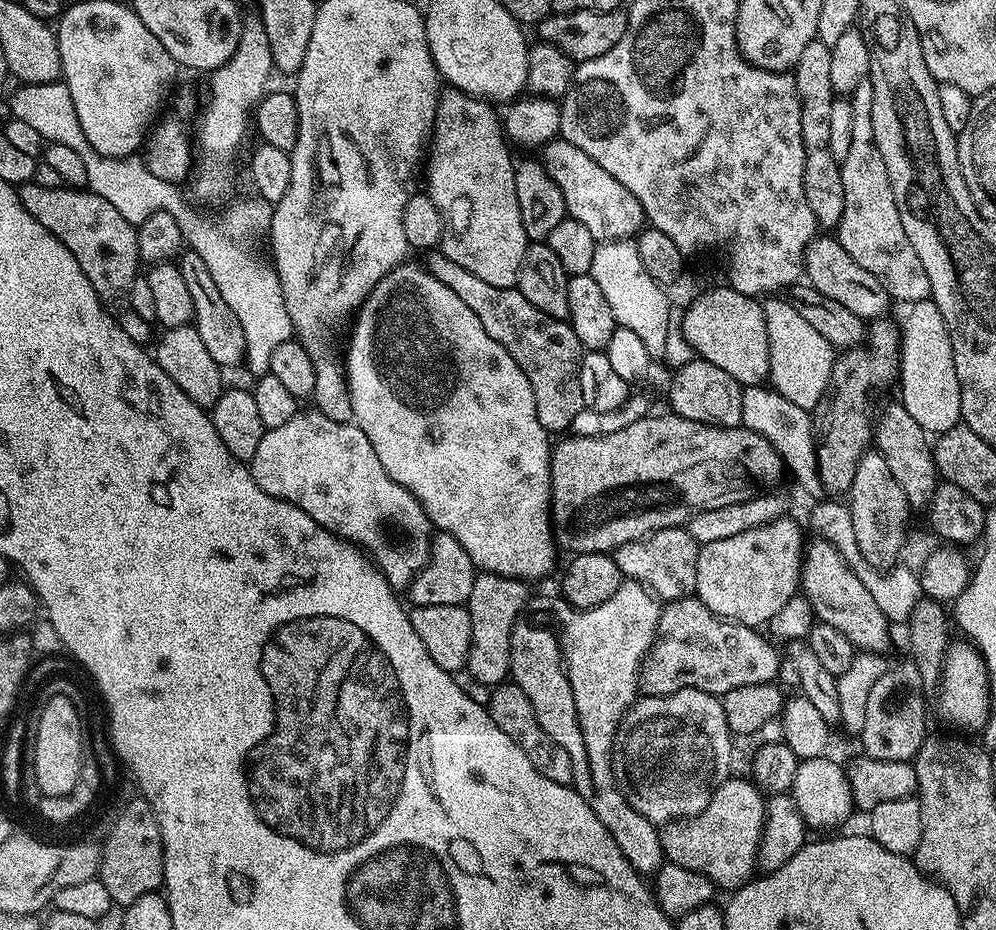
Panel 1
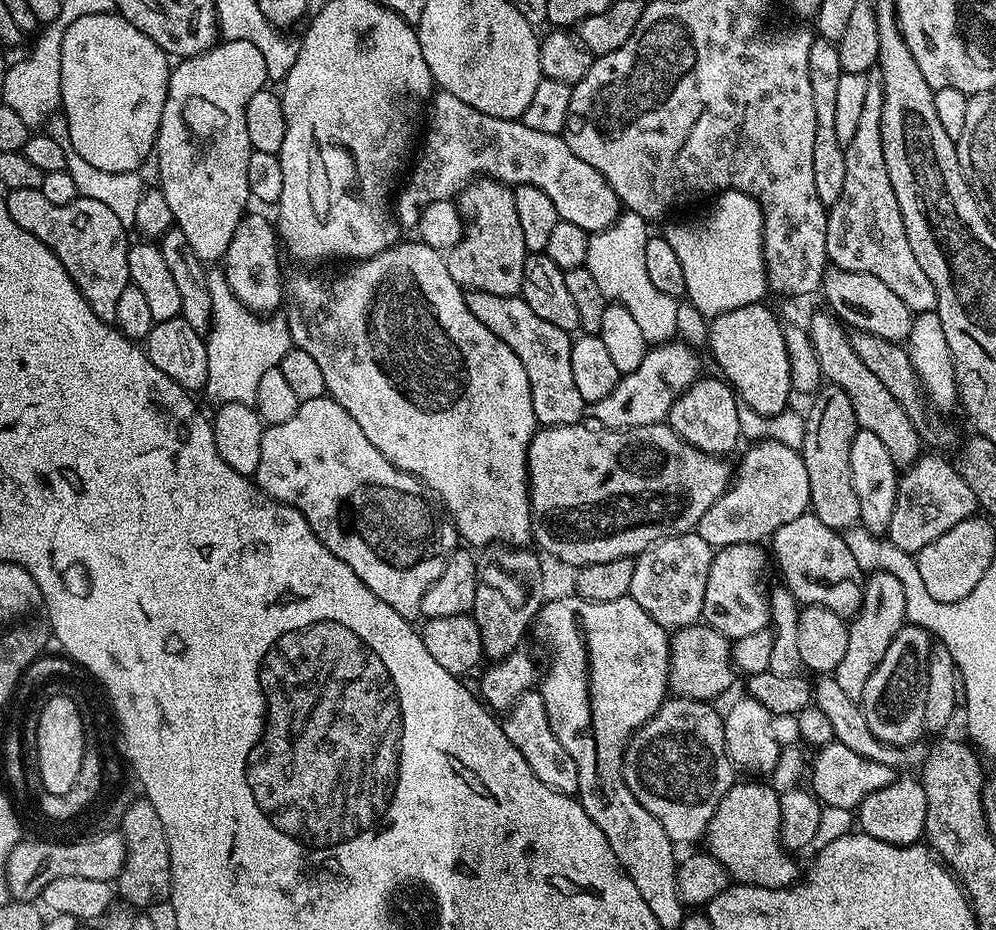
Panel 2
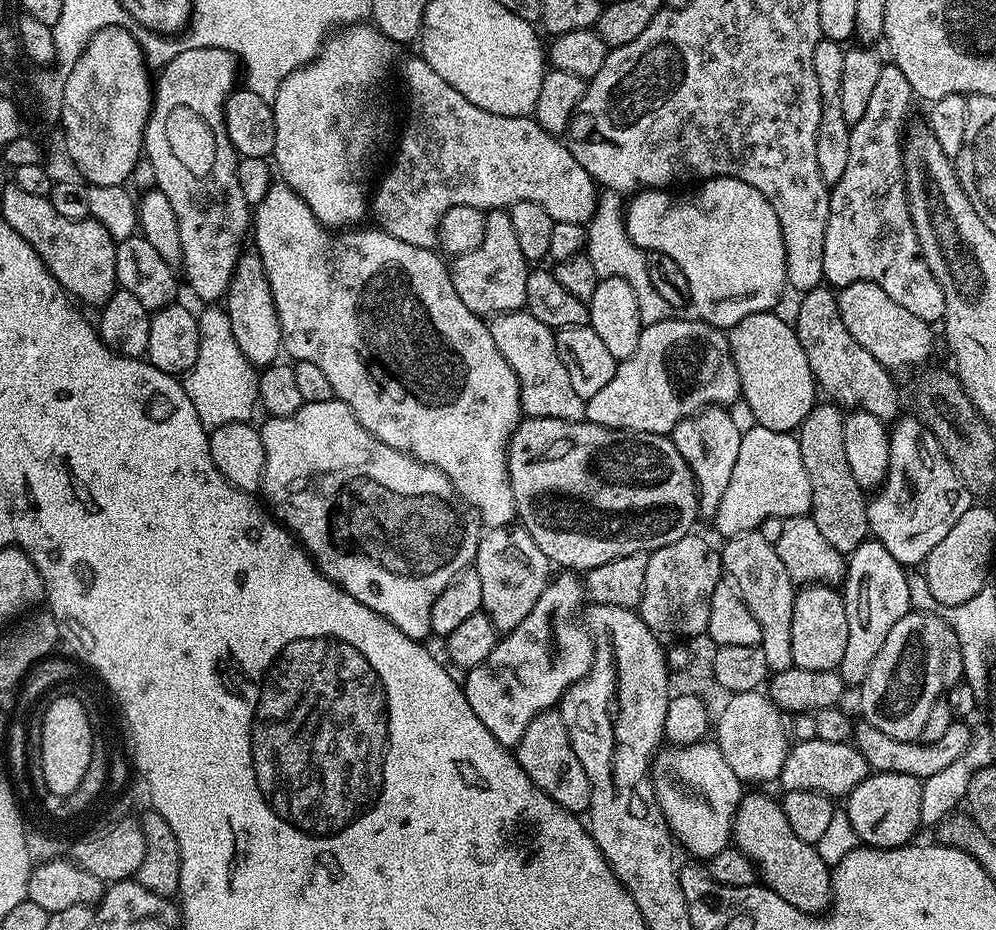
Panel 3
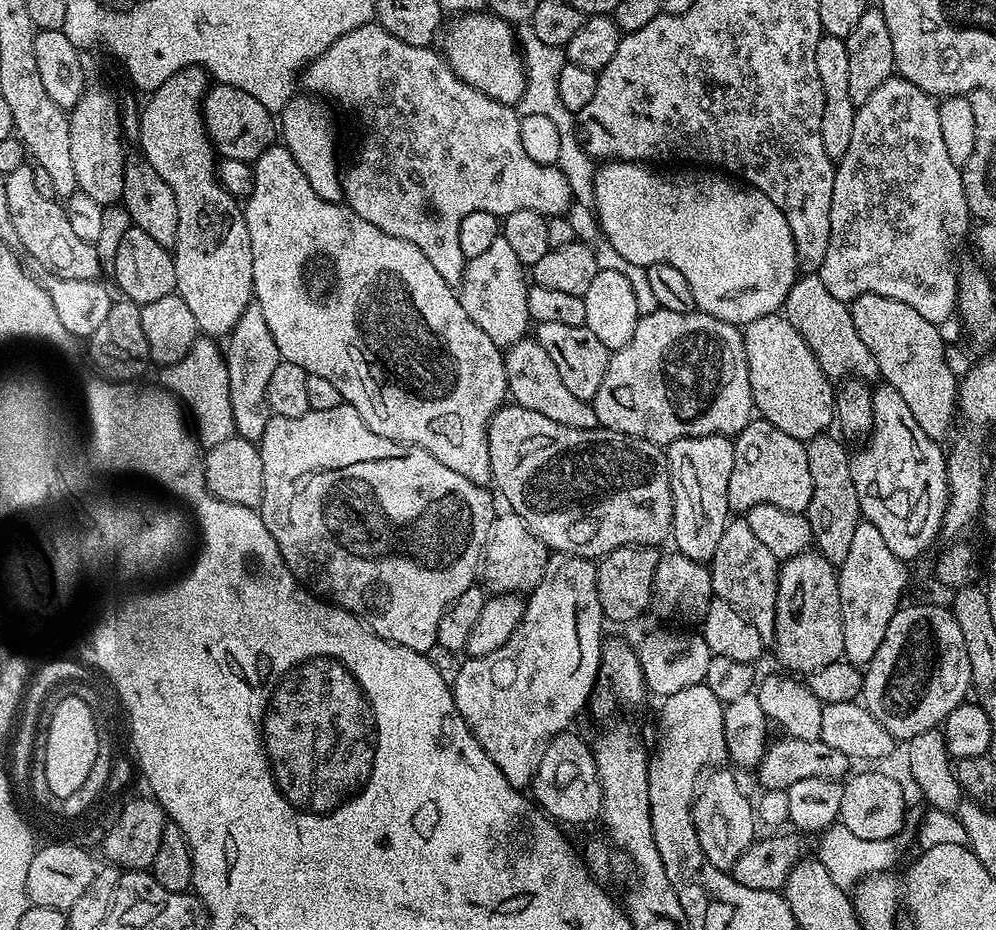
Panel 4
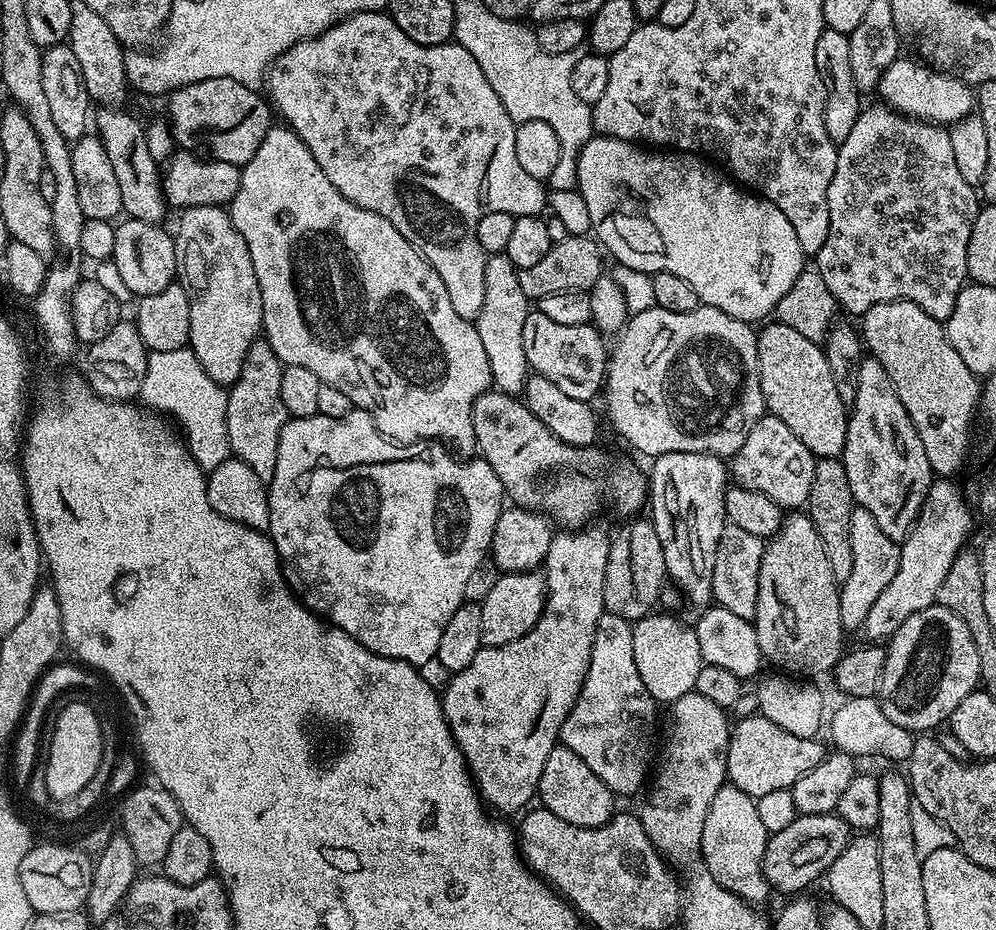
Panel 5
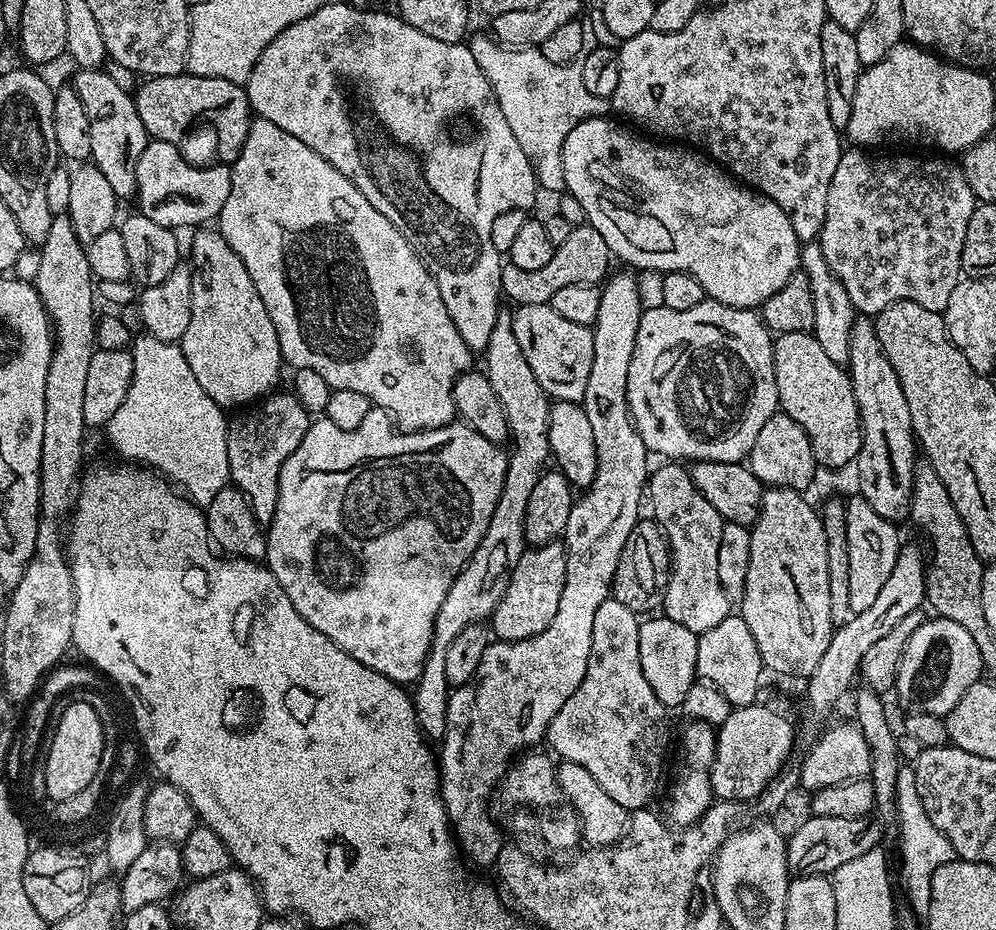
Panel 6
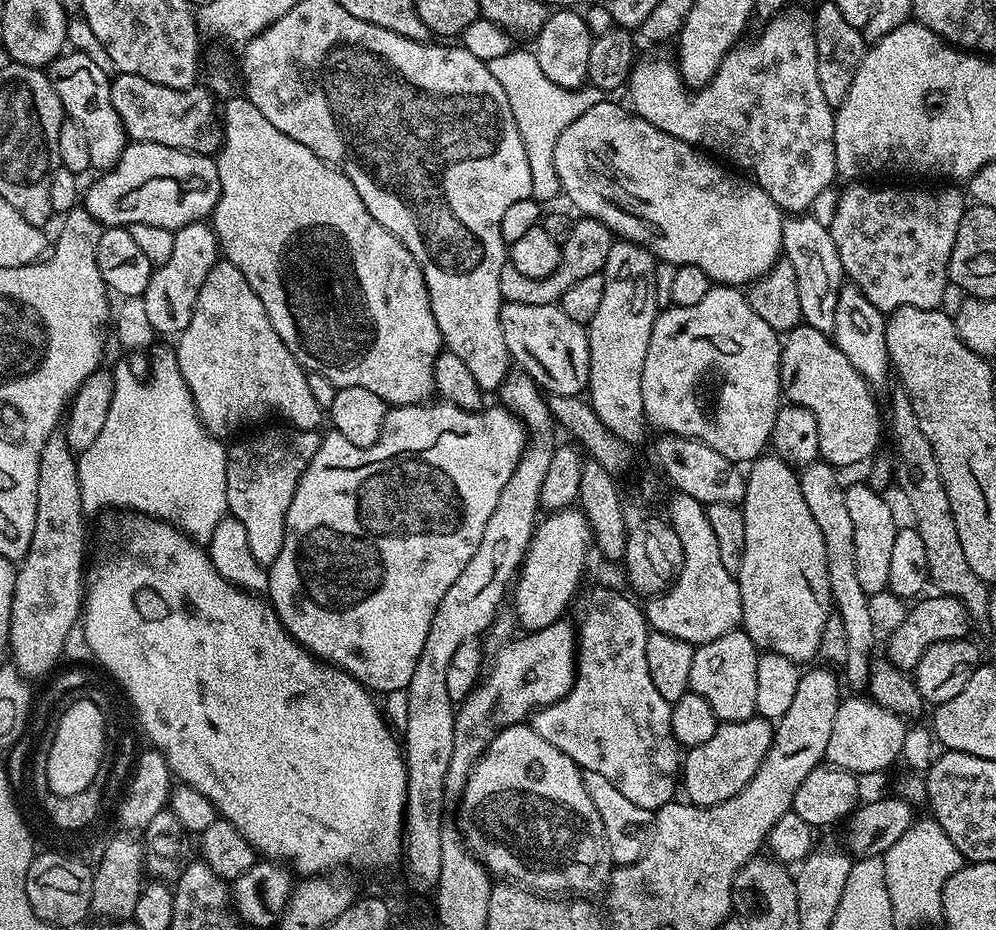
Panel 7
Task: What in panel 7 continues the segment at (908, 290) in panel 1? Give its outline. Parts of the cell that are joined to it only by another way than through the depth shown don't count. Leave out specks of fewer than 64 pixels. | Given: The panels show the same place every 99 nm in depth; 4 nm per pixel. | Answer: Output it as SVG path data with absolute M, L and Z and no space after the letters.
M852 182L847 185L845 192L841 191L838 195L838 206L830 225L830 231L834 238L834 246L838 246L838 258L844 267L844 275L878 310L882 313L890 313L895 308L902 306L918 306L922 310L940 308L943 305L944 295L950 289L948 278L948 267L950 266L950 250L954 250L954 238L958 238L958 222L962 222L962 214L966 207L966 196L959 187L944 186L948 188L871 188L868 182Z

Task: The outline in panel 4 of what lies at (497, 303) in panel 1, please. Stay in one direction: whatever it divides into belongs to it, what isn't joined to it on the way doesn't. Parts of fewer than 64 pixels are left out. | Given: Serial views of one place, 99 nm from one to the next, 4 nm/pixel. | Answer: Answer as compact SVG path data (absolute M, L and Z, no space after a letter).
M525 338L513 344L511 348L504 352L504 365L508 375L508 394L515 403L520 404L526 410L535 410L537 414L543 414L544 417L550 418L553 422L562 422L562 426L574 426L578 430L597 427L596 415L589 401L582 398L574 398L571 392L558 374L550 354L546 354L541 344L534 338Z

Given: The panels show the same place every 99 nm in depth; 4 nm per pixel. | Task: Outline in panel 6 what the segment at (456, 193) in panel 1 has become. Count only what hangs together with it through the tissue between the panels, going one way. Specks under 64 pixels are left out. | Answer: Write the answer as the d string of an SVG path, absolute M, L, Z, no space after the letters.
M511 311L497 312L494 330L490 330L490 342L482 353L482 359L490 386L494 386L494 394L498 394L498 402L502 402L511 443L514 442L516 445L508 452L506 478L502 482L502 494L498 494L494 514L490 514L490 526L486 526L482 542L478 542L464 569L460 571L458 578L454 578L446 594L446 602L442 602L438 610L432 634L432 648L428 651L420 677L417 678L414 691L411 693L416 718L425 737L432 742L443 741L446 730L446 706L450 691L450 685L446 682L446 650L450 648L450 642L458 636L459 631L464 630L466 626L487 621L502 598L508 585L507 576L512 573L518 558L526 550L526 502L530 502L530 494L534 494L534 486L545 471L544 463L549 463L550 460L550 398L542 390L538 378L534 378L530 362L526 362L526 354L522 354L522 346L518 346L518 338L514 338Z

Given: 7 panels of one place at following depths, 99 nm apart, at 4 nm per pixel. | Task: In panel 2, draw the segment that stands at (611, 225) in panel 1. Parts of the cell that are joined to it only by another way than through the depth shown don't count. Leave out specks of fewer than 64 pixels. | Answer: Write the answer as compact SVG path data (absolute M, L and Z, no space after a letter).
M437 91L430 101L430 112L432 117L428 120L428 133L424 136L424 149L420 152L420 157L416 160L416 165L412 168L412 177L404 184L404 189L399 189L394 200L394 211L397 221L404 230L415 229L416 223L420 220L422 210L430 202L453 199L460 193L467 184L472 183L477 178L487 178L498 180L501 184L515 186L517 184L529 184L538 186L554 202L554 210L562 220L574 222L574 226L582 226L589 234L606 230L620 217L622 205L614 194L614 190L606 182L590 162L582 162L570 146L566 146L563 135L542 134L542 130L530 130L523 119L503 120L502 118L490 117L489 114L482 113L466 102L456 98L454 95Z

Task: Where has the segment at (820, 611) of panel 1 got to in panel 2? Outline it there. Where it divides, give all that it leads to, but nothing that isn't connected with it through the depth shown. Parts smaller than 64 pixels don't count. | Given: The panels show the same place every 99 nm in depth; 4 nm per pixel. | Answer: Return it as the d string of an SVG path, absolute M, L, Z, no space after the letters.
M805 514L794 518L794 522L786 522L786 526L778 526L778 530L771 537L771 544L770 552L774 557L774 564L780 567L780 576L784 579L781 580L783 587L788 588L790 594L794 594L801 606L822 606L845 618L856 615L862 606L866 572L860 568L856 553L850 550L845 537L837 529L826 526L826 522L818 522L814 515Z

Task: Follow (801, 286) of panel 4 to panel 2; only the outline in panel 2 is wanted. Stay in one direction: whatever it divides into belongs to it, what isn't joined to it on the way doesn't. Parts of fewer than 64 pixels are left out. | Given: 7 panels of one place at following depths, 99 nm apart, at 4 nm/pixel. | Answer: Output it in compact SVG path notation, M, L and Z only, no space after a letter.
M823 311L814 313L806 322L808 336L813 344L814 354L817 355L823 379L846 390L854 406L857 425L870 430L870 434L875 434L881 439L886 445L886 450L890 450L890 458L894 458L897 469L909 468L922 455L922 441L914 422L910 422L910 414L906 414L906 410L898 406L898 398L894 398L894 394L890 394L890 390L882 386L882 381L862 363L862 358L858 358L845 325L837 320L831 311Z

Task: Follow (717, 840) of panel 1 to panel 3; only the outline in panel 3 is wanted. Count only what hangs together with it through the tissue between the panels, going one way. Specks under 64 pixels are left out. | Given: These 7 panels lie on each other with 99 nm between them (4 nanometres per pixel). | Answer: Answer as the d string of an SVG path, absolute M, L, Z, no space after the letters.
M752 792L749 796L748 793L741 795L736 817L732 819L731 843L756 865L763 887L774 890L774 894L778 894L778 898L790 902L790 906L803 912L820 914L831 905L832 868L824 861L822 854L818 854L815 844L802 842L802 838L798 838L798 834L794 834L794 830L790 830L790 822L786 822L783 803L777 797L775 800L774 797L767 796L764 792Z

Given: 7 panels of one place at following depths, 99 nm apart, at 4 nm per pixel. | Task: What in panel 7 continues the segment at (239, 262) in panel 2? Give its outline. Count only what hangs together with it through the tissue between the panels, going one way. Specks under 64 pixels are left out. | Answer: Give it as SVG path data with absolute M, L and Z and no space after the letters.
M280 427L284 428L268 428L265 432L258 433L257 436L248 436L245 440L238 441L237 444L231 445L229 443L226 448L228 453L228 465L226 466L226 502L228 503L228 512L235 520L242 522L242 526L246 530L246 539L250 542L250 554L254 554L254 558L265 566L270 566L274 562L274 558L278 558L278 550L282 550L282 538L286 530L286 510L290 510L290 498L294 498L294 490L296 489L296 484L300 481L300 475L306 470L310 458L314 458L321 438L321 433L311 428Z

